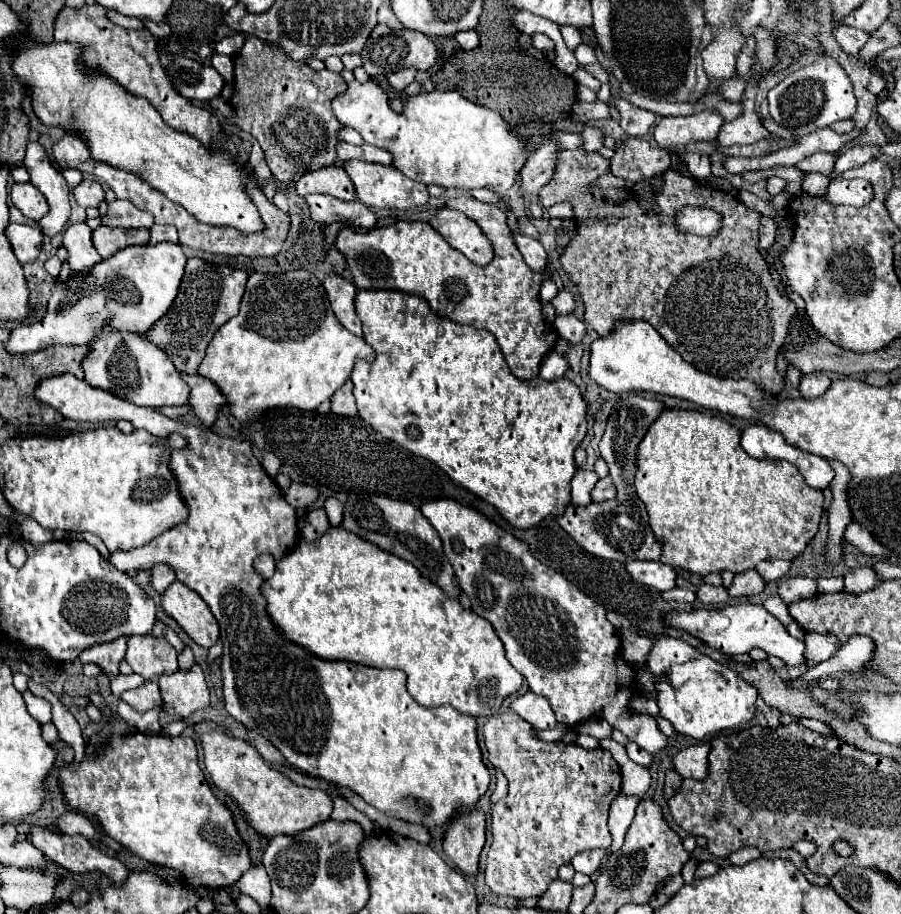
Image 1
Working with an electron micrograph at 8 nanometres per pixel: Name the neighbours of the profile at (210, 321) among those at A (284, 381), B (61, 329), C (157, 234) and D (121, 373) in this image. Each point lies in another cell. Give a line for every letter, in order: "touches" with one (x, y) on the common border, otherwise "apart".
A: touches (222, 325)
B: touches (174, 297)
C: apart
D: touches (164, 352)

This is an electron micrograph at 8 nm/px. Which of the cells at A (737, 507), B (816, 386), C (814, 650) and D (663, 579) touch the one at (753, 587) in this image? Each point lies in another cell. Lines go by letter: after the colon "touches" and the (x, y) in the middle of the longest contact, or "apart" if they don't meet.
A: touches (745, 570)
B: apart
C: apart
D: apart

